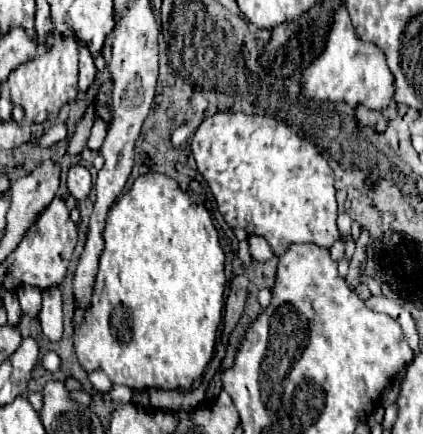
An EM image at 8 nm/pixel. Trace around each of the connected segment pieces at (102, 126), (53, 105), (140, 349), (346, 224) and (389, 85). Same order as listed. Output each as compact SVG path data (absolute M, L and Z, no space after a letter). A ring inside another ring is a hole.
M96 120L94 126L92 126L92 132L90 132L90 138L88 138L88 150L100 150L102 148L102 142L104 142L104 136L106 136L106 122L104 120Z
M66 36L60 44L46 50L42 56L26 62L8 76L10 98L26 112L26 122L42 124L50 112L58 112L62 104L70 102L78 92L78 42Z
M148 172L148 174L138 176L132 184L132 188L114 202L114 206L108 212L102 236L104 236L104 250L100 254L100 264L98 264L98 272L96 272L96 280L94 280L94 288L92 288L90 306L74 312L74 352L78 356L80 366L86 372L102 370L108 374L108 378L114 384L124 384L132 390L152 390L152 388L188 390L194 384L194 380L202 376L206 364L210 362L210 358L214 354L216 328L222 320L222 308L224 308L224 286L226 286L224 252L220 248L218 234L216 234L216 228L212 224L208 210L202 204L194 204L192 198L180 190L180 186L174 178L160 174L160 172Z
M340 212L336 222L338 222L338 230L340 230L342 238L348 242L348 240L350 240L350 222L352 222L352 218L350 218L346 212Z
M346 6L334 10L334 22L330 22L330 34L326 34L326 46L318 58L306 66L300 74L302 96L314 102L346 102L346 104L364 104L370 110L382 110L392 104L394 78L386 66L386 58L376 44L362 42L356 38L350 24Z

